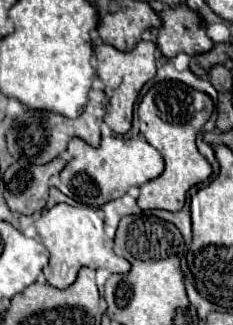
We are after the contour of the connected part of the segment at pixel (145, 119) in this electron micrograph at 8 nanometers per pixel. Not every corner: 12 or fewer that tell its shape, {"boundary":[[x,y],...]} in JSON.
{"boundary":[[156,82],[138,106],[140,134],[166,170],[140,186],[142,210],[180,210],[212,174],[196,134],[212,98]]}

